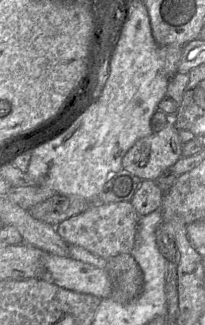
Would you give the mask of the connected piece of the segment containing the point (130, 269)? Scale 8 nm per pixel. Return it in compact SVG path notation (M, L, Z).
M131 253L119 254L107 259L106 271L112 283L112 295L119 303L129 303L143 290L143 273Z

